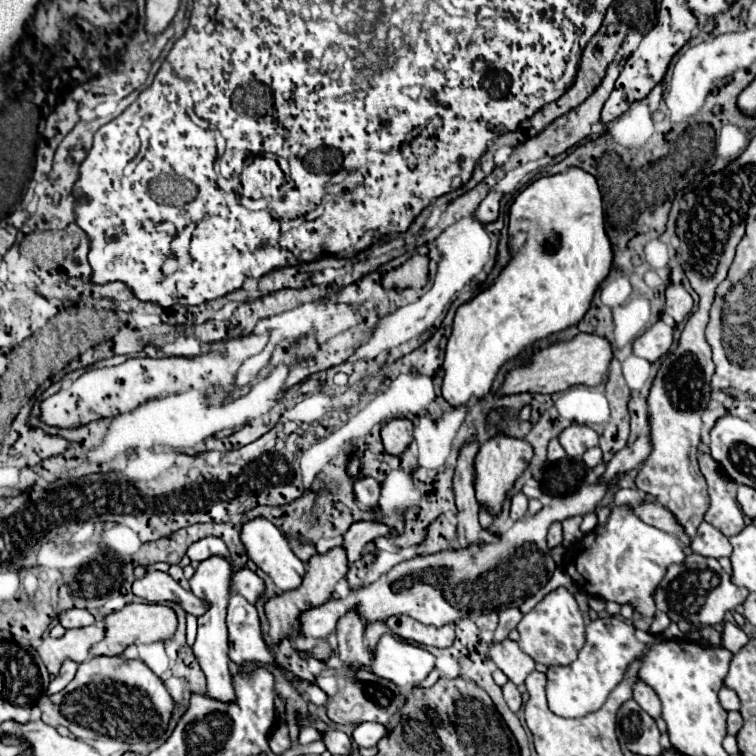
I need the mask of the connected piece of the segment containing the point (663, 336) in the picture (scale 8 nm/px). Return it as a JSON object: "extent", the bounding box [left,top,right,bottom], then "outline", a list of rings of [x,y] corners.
{"extent":[634,320,672,362],"outline":[[[658,320],[648,328],[640,338],[634,340],[634,356],[640,356],[648,362],[660,360],[672,346],[672,328]]]}

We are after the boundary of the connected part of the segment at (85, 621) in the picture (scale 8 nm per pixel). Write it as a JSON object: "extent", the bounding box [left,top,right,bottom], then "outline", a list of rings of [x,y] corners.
{"extent":[60,608,94,630],"outline":[[[72,608],[72,610],[68,610],[68,612],[60,618],[60,624],[62,624],[66,630],[70,630],[70,628],[84,628],[84,626],[94,624],[94,616],[92,616],[88,610]]]}

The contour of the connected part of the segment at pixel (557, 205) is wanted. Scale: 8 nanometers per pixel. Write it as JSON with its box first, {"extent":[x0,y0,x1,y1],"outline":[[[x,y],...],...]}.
{"extent":[442,168,612,408],"outline":[[[568,168],[562,174],[538,178],[526,190],[522,190],[510,208],[508,232],[510,244],[516,248],[510,264],[488,290],[462,304],[454,318],[452,334],[446,346],[446,358],[442,364],[442,396],[452,408],[466,406],[472,398],[482,400],[486,394],[490,394],[500,366],[516,358],[532,342],[544,340],[550,334],[578,324],[588,312],[596,288],[612,268],[612,246],[604,230],[602,194],[596,178],[580,168]]]}

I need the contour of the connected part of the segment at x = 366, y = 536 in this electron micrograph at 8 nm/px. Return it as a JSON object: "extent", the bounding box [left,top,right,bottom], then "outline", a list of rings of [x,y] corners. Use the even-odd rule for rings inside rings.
{"extent":[340,522,390,562],"outline":[[[356,522],[350,526],[350,530],[342,536],[340,546],[346,550],[348,562],[356,562],[362,558],[362,548],[366,542],[378,538],[378,536],[390,536],[390,528],[380,522]]]}

